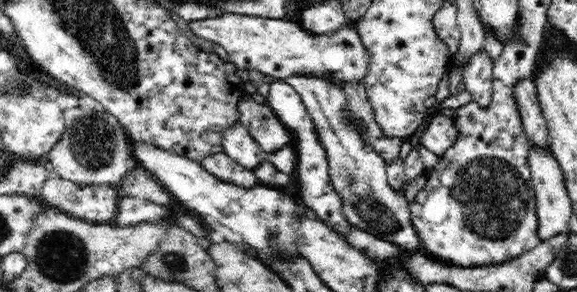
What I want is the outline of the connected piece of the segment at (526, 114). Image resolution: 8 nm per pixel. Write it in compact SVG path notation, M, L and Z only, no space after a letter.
M531 78L514 85L514 97L519 107L519 114L529 143L549 147L548 128L540 104L536 98L536 84Z

